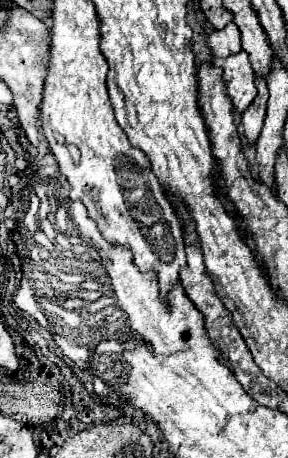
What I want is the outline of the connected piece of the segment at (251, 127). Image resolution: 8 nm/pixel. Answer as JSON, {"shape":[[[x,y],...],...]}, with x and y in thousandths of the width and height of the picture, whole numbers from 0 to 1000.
{"shape":[[[892,166],[892,170],[885,170],[885,183],[892,183],[899,205],[885,210],[872,236],[858,236],[858,240],[837,249],[837,266],[844,266],[844,275],[851,275],[851,297],[858,297],[865,306],[892,306],[892,301],[899,301],[899,288],[906,288],[913,262],[920,262],[920,227],[927,227],[920,170]]]}

